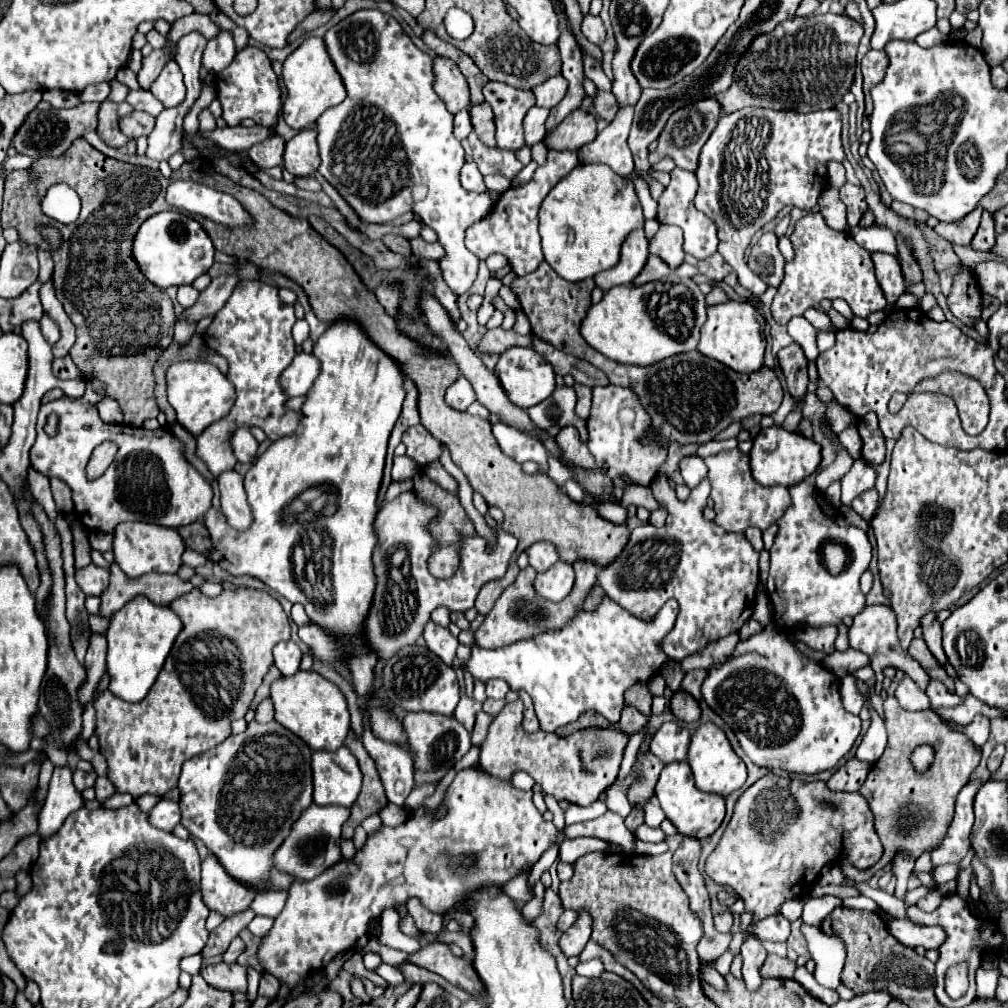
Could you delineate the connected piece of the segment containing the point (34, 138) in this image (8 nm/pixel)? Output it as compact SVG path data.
M82 102L76 108L68 110L32 110L30 116L26 116L22 128L18 128L12 146L16 152L22 152L30 158L42 158L42 156L60 156L70 148L70 144L76 138L82 138L86 132L96 130L98 126L98 102Z

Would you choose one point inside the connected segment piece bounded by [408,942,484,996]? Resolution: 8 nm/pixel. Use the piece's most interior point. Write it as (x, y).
(437, 957)

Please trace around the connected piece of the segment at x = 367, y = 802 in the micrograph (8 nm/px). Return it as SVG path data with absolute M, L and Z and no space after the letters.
M354 732L348 734L346 738L346 746L350 748L350 752L358 758L358 764L360 764L360 770L364 774L364 782L362 782L362 792L356 800L356 804L360 808L352 808L352 816L348 818L348 822L344 824L342 828L342 838L346 840L352 840L354 836L354 830L356 826L372 816L372 814L378 814L386 804L386 794L384 794L384 788L382 788L382 782L380 782L380 776L378 776L378 770L376 770L376 764L374 760L368 756L368 752L364 750L362 742L354 736Z

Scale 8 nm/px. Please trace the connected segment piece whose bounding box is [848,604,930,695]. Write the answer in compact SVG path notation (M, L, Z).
M880 604L866 606L858 616L854 616L852 626L848 628L848 642L850 642L850 648L860 650L860 652L870 656L871 667L875 674L874 689L877 695L880 695L883 690L880 680L884 679L883 670L886 666L894 666L894 668L904 671L911 678L914 678L914 682L922 690L926 690L930 678L920 664L906 650L902 650L898 634L896 634L896 616L894 616L894 610L890 606L880 606Z

